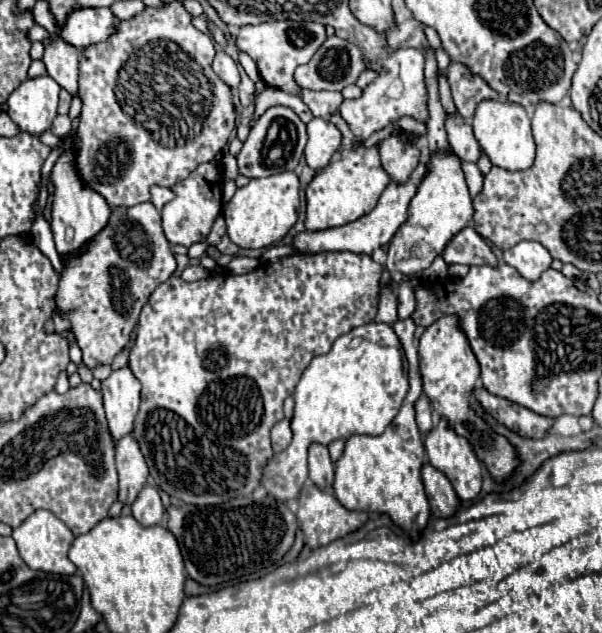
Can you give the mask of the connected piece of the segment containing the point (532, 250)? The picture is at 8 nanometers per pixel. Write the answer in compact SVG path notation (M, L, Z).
M519 241L515 247L503 253L503 261L519 271L529 281L537 281L551 265L549 251L539 241Z

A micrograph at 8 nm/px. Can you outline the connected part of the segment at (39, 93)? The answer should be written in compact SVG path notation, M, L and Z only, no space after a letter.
M47 75L23 81L7 99L7 115L17 123L21 133L33 137L51 129L57 117L61 87Z

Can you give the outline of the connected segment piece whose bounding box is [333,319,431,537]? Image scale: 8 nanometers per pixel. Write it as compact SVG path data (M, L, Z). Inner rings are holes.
M411 319L395 321L391 329L399 337L409 361L409 393L399 413L381 435L377 437L355 435L345 441L343 457L335 463L333 489L335 489L337 501L345 509L349 511L361 509L367 513L389 515L395 525L401 525L401 529L405 529L405 533L413 533L413 537L417 537L417 533L421 533L421 529L425 529L425 525L429 523L431 511L429 511L429 501L421 481L421 469L423 465L427 465L427 457L425 457L425 447L415 423L415 409L413 409L423 389L421 375L417 369L417 341L413 339L415 323Z

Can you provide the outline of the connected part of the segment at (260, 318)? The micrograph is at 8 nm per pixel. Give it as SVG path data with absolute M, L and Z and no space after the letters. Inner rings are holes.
M297 253L283 257L275 263L259 265L253 273L247 275L231 275L227 271L219 271L207 279L187 283L181 277L169 277L165 283L161 283L153 295L149 297L147 305L141 311L139 317L139 331L135 345L129 353L129 369L133 375L141 381L141 407L135 417L135 429L133 437L137 439L141 453L149 465L149 475L157 487L161 487L169 497L175 497L183 503L193 505L219 505L235 497L251 495L253 489L259 485L261 479L261 467L273 457L269 431L271 427L283 419L283 401L293 395L297 381L301 379L303 371L309 367L311 359L317 355L323 355L331 349L333 341L341 337L343 333L349 333L355 327L361 327L375 319L377 315L377 301L379 301L379 289L383 279L383 265L373 261L369 255L359 253Z

